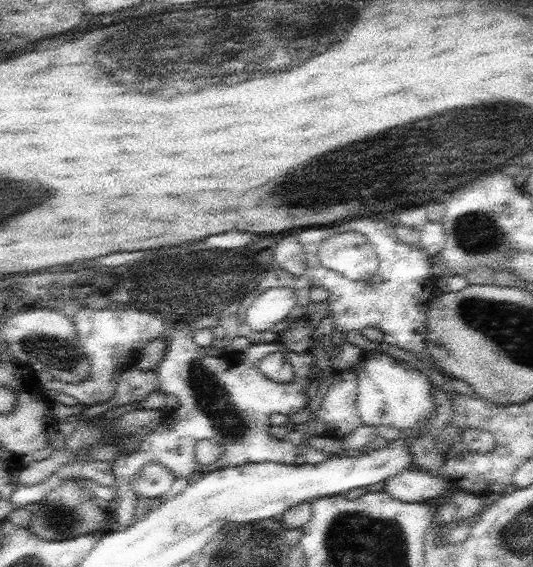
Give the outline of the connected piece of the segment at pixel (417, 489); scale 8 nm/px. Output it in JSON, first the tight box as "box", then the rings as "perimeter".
{"box":[380,468,452,502],"perimeter":[[[412,468],[402,470],[400,474],[380,484],[380,488],[384,488],[392,498],[402,502],[434,502],[436,498],[447,495],[452,486],[448,478],[438,478],[436,475]]]}

